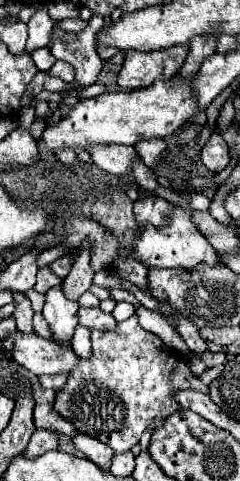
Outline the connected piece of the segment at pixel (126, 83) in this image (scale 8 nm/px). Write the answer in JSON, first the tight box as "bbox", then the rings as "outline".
{"bbox":[116,45,188,91],"outline":[[[174,45],[160,51],[128,51],[116,83],[124,91],[134,91],[152,85],[158,79],[172,79],[182,67],[188,45]]]}

